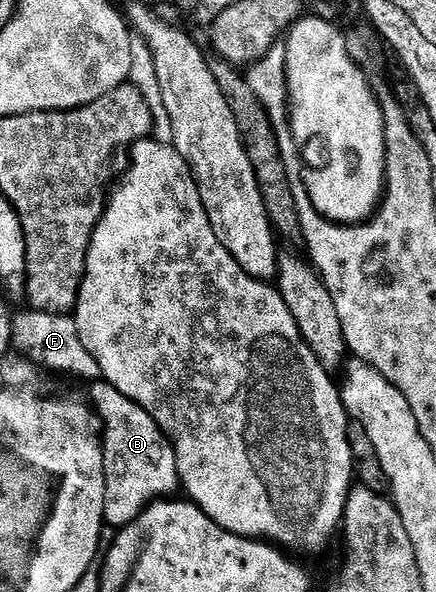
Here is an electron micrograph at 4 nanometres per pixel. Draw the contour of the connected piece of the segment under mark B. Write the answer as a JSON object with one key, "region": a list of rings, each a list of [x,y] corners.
{"region":[[[106,382],[92,383],[90,403],[93,405],[95,414],[101,425],[103,437],[103,457],[105,458],[105,514],[104,525],[108,529],[118,530],[129,526],[143,513],[143,509],[149,504],[155,503],[172,495],[174,488],[180,487],[179,471],[177,470],[177,458],[173,446],[168,442],[167,436],[153,422],[151,415],[137,402],[125,398],[118,388]]]}

